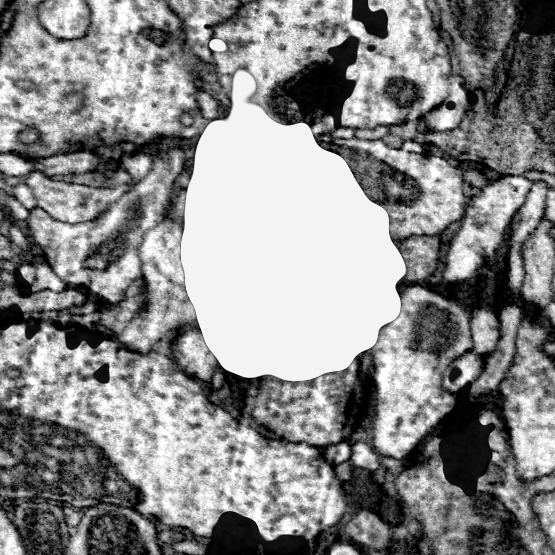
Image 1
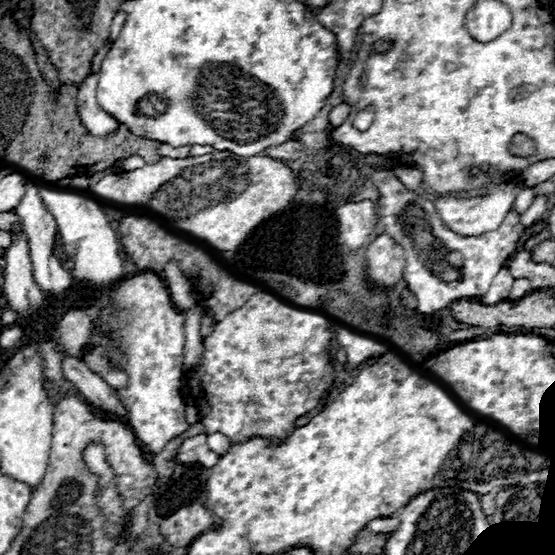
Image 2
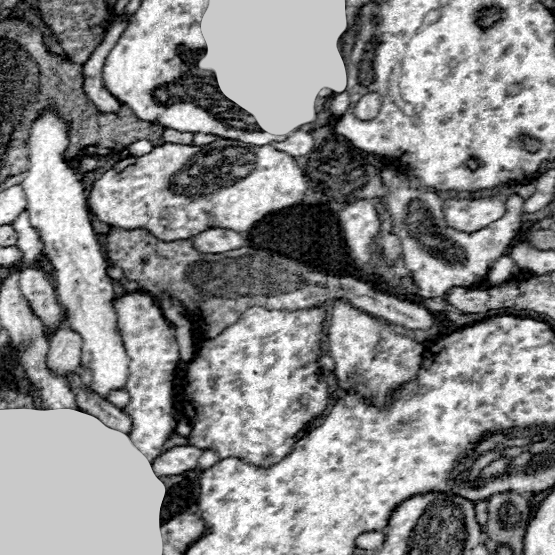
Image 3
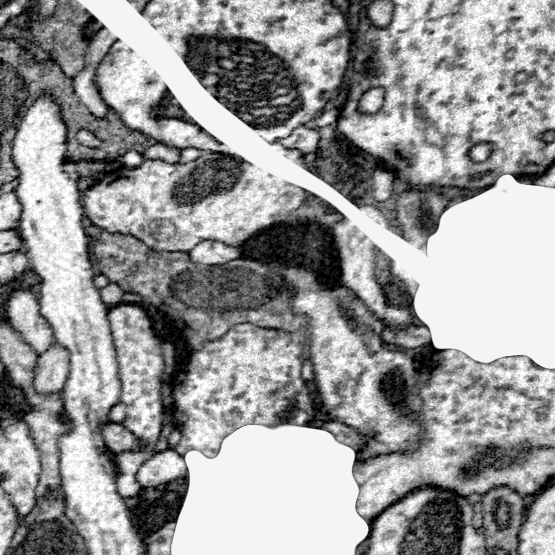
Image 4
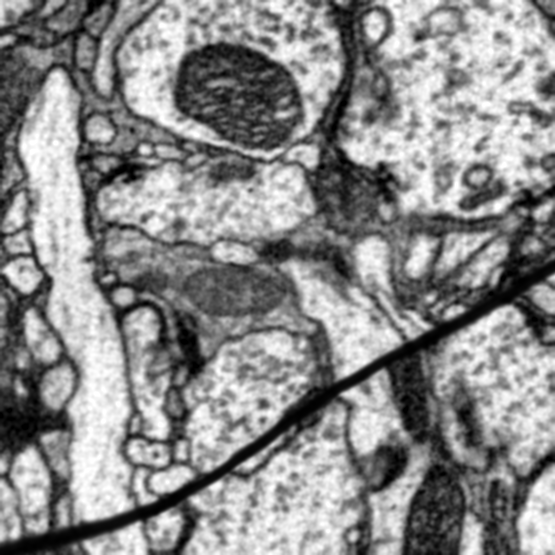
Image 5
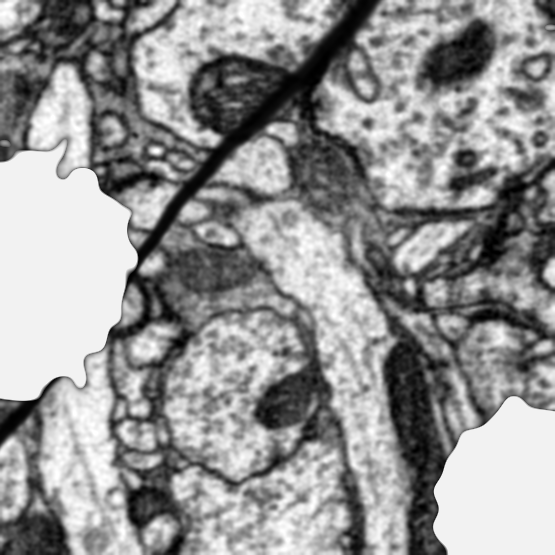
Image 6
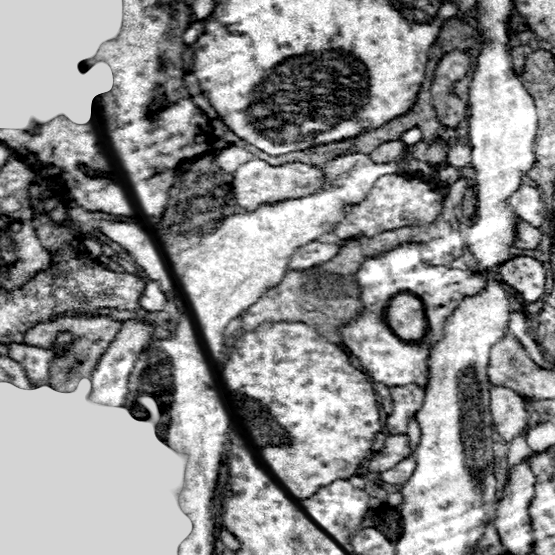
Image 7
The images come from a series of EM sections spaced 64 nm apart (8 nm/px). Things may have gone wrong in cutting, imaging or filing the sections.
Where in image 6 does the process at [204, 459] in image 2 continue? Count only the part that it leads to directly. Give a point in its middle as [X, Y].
[135, 460]

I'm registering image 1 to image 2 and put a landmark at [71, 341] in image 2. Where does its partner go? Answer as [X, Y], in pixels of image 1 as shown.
[489, 352]

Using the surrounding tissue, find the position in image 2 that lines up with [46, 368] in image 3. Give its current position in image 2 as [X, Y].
[52, 357]

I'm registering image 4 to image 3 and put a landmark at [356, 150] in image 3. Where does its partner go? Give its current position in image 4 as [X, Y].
[359, 146]

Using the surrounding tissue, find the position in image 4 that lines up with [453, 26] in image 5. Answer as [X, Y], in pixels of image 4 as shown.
[459, 5]

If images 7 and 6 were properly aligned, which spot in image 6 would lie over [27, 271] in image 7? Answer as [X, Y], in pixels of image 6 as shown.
[534, 273]

